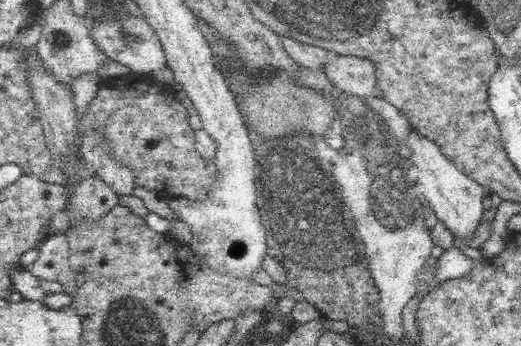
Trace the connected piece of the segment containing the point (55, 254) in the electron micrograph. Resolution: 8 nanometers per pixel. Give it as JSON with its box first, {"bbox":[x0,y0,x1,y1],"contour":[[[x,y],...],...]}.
{"bbox":[26,233,75,294],"contour":[[[63,233],[45,237],[38,247],[39,258],[26,267],[39,280],[51,280],[62,284],[64,293],[73,294],[75,286],[74,271],[71,269],[70,250]]]}

